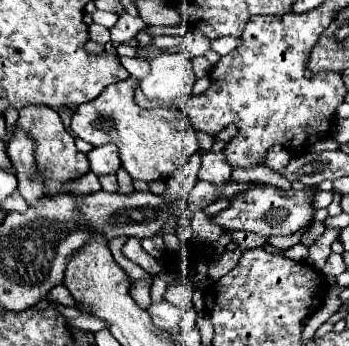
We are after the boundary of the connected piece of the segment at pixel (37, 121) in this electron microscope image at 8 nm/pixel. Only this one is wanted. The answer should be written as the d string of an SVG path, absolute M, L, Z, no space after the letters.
M27 105L19 111L17 129L21 129L29 139L35 141L35 163L43 175L43 185L49 197L59 195L59 183L67 183L83 177L89 171L89 161L77 151L73 137L65 131L59 115L45 105Z

